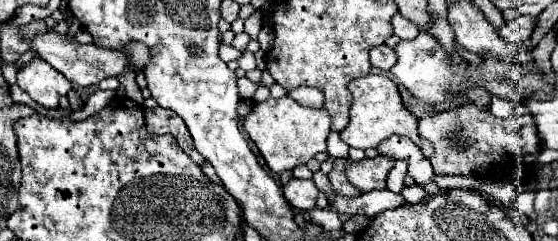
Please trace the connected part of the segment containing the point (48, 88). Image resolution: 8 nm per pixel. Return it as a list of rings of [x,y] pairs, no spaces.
[[[34,58],[26,68],[22,68],[16,84],[44,108],[58,108],[58,100],[72,90],[70,80],[42,58]]]

